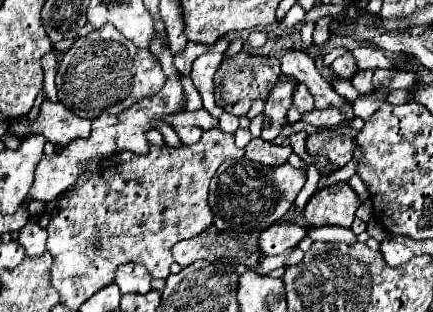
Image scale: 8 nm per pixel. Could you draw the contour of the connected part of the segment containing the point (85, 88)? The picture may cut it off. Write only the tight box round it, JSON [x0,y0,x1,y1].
[57,23,165,119]

